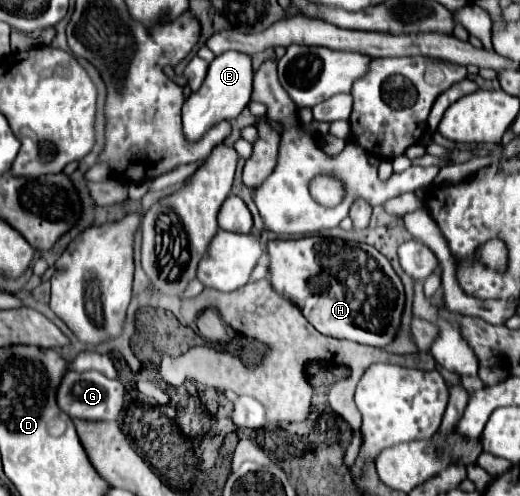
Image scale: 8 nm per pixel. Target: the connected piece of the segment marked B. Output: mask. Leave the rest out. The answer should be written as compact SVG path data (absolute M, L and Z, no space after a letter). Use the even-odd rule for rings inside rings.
M223 53L223 55L215 57L209 65L203 85L183 105L183 135L185 135L185 139L189 143L195 143L213 125L239 117L241 111L251 101L251 91L253 91L251 57L247 57L243 53Z

